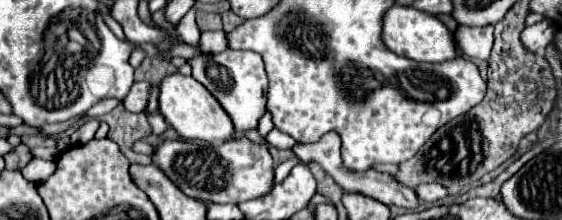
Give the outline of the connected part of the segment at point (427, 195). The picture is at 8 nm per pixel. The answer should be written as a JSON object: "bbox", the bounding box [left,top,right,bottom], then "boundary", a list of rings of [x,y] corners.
{"bbox":[414,183,448,203],"boundary":[[[420,183],[414,191],[416,191],[418,199],[426,201],[426,203],[434,203],[434,201],[438,201],[438,199],[448,195],[446,187],[440,185],[440,183]]]}

